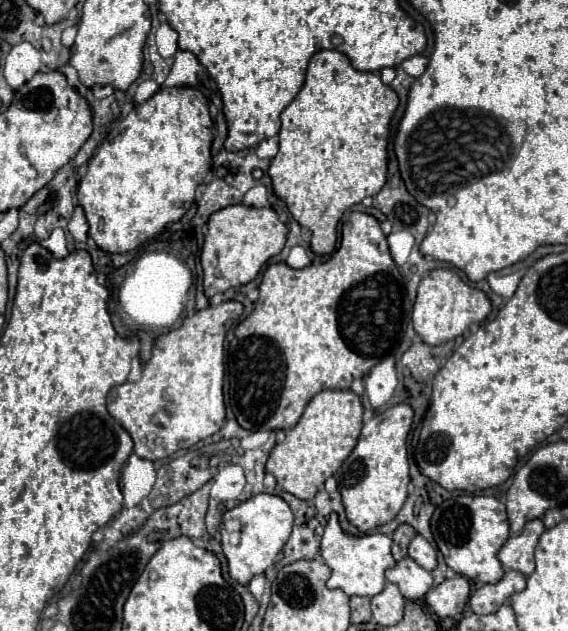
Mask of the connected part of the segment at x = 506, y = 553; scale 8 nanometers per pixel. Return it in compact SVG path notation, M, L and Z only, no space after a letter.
M531 520L525 524L523 532L519 536L511 536L501 552L499 552L499 560L505 568L517 570L525 576L531 576L535 570L535 560L533 560L533 550L539 542L539 536L545 532L543 520Z

